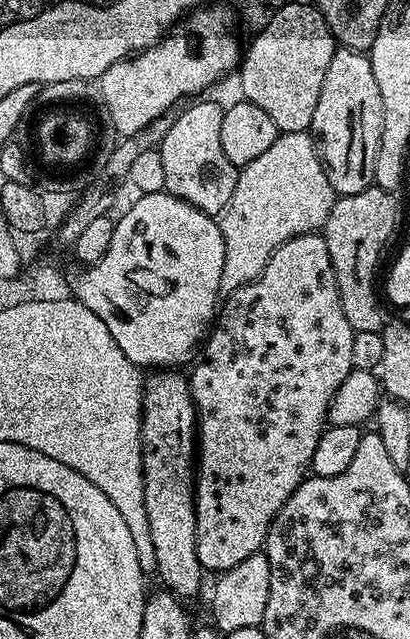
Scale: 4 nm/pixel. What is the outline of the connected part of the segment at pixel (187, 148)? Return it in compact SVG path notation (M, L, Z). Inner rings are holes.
M194 100L185 107L186 111L179 113L175 124L169 129L160 145L160 153L164 160L164 184L165 193L176 196L188 204L195 206L200 212L211 216L221 215L226 209L228 200L232 200L232 188L236 188L238 170L224 156L224 148L220 144L220 120L223 107L214 102L202 102L206 100Z

